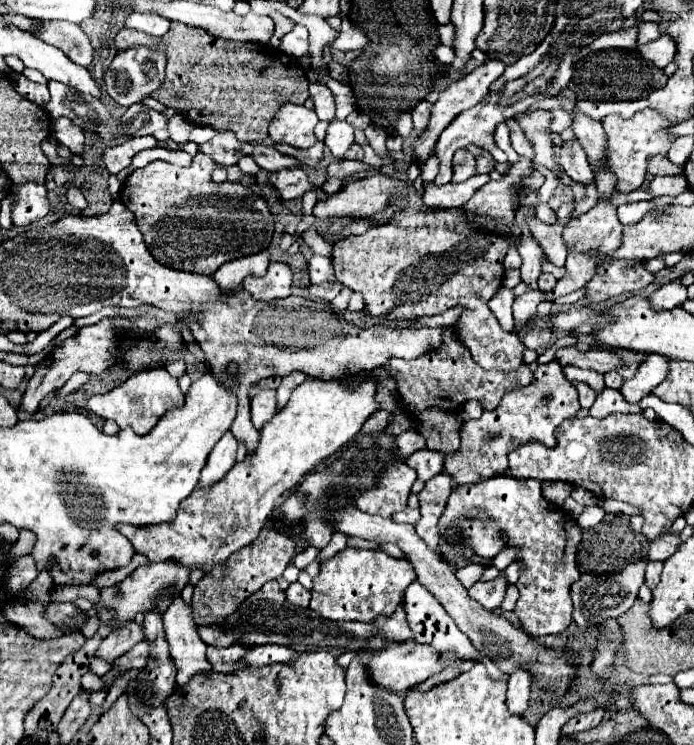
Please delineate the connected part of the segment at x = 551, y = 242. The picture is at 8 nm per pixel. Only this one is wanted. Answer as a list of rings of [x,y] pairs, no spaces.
[[[529,219],[527,223],[529,223],[531,233],[543,245],[547,259],[553,265],[559,265],[559,267],[565,265],[565,257],[567,257],[567,245],[563,241],[563,229],[565,229],[565,225],[561,225],[561,223],[547,225],[547,223],[541,223],[539,219]]]

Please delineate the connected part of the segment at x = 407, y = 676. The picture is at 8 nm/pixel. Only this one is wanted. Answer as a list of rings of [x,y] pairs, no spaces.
[[[403,641],[399,645],[391,645],[379,651],[379,655],[365,655],[365,659],[371,671],[373,683],[387,687],[387,689],[395,689],[395,691],[405,691],[407,687],[413,687],[443,669],[441,653],[435,651],[431,645],[419,643],[419,641]]]

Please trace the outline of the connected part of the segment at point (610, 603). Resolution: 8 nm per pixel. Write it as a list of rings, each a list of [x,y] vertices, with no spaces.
[[[649,559],[629,563],[623,571],[619,573],[609,573],[609,575],[593,575],[593,573],[583,573],[573,585],[571,585],[571,597],[573,597],[573,619],[577,621],[579,629],[585,631],[589,625],[599,625],[607,617],[619,617],[625,613],[633,601],[637,599],[637,591],[643,583],[645,567]]]

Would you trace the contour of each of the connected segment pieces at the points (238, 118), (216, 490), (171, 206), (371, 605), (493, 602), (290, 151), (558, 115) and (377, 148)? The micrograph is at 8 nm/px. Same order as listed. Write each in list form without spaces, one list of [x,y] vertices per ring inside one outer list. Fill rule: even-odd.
[[[187,25],[183,29],[171,29],[158,41],[148,40],[147,34],[134,29],[121,29],[114,43],[118,52],[137,45],[164,51],[167,63],[163,91],[157,91],[153,97],[165,107],[187,115],[191,123],[217,131],[233,131],[239,141],[261,143],[281,105],[303,105],[309,97],[309,83],[299,59],[291,59],[291,55],[269,45],[225,41]]]
[[[307,379],[291,393],[289,403],[259,429],[261,437],[257,449],[243,461],[237,461],[215,485],[207,489],[197,487],[179,505],[177,517],[171,523],[145,527],[119,523],[117,531],[149,561],[173,559],[209,573],[215,565],[227,561],[233,551],[253,543],[279,499],[295,489],[303,475],[325,463],[361,431],[365,419],[379,409],[373,393],[375,381],[365,381],[357,389],[349,389],[343,381]]]
[[[199,151],[189,167],[179,167],[167,161],[151,161],[147,167],[135,169],[125,179],[119,199],[129,211],[133,211],[151,255],[171,269],[211,275],[211,271],[217,271],[223,263],[239,259],[243,255],[259,253],[271,243],[273,213],[269,211],[265,199],[257,195],[251,187],[237,181],[215,183],[211,179],[213,169],[215,161]]]
[[[349,547],[333,559],[321,563],[321,573],[313,577],[309,607],[329,621],[373,621],[377,615],[391,615],[403,601],[405,587],[415,579],[407,559],[393,559],[381,551]]]
[[[501,571],[495,579],[491,581],[477,581],[471,589],[469,589],[469,597],[479,601],[485,609],[493,611],[501,605],[503,597],[505,597],[505,591],[507,591],[507,577],[505,577],[505,571]]]
[[[315,143],[311,149],[297,149],[297,147],[291,147],[291,145],[275,145],[275,149],[279,149],[285,155],[291,155],[291,157],[299,159],[303,165],[313,165],[315,167],[323,159],[325,145]]]
[[[553,109],[551,115],[553,115],[553,123],[551,123],[553,133],[561,133],[561,131],[565,131],[565,129],[569,129],[573,125],[573,117],[565,109]]]
[[[369,125],[369,127],[365,129],[365,137],[367,137],[369,145],[373,147],[373,151],[377,153],[377,157],[381,157],[381,159],[389,159],[389,151],[387,151],[387,147],[385,147],[385,139],[387,139],[387,135],[385,135],[383,129]]]

